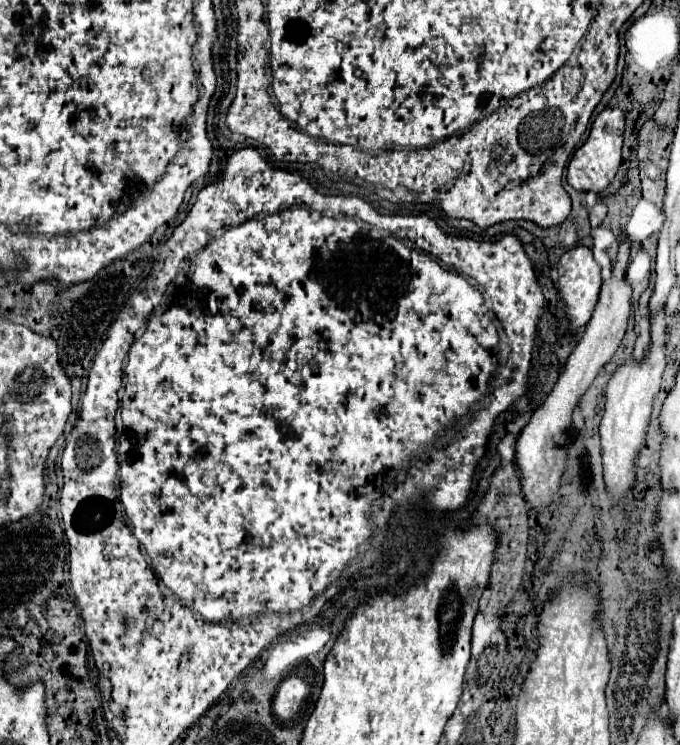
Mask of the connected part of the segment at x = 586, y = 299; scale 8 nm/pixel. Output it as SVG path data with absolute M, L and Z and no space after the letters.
M576 245L568 249L560 261L558 261L558 289L562 295L562 301L568 305L568 317L570 317L570 331L578 331L582 325L586 325L592 317L592 311L598 301L600 293L600 265L594 261L592 251L584 245Z

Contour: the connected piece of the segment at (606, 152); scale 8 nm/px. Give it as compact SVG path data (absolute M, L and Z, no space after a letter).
M608 107L602 113L598 113L598 117L592 123L592 129L590 129L590 135L588 135L586 143L580 149L576 149L574 157L568 163L566 179L574 189L600 193L612 183L612 179L614 179L614 175L620 167L622 133L624 133L624 113L620 109L610 109Z

